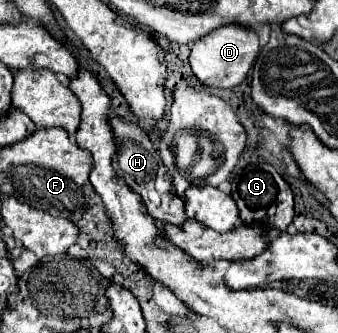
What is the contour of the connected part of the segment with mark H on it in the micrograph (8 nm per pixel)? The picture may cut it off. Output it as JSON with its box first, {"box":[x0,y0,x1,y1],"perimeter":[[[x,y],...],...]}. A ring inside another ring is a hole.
{"box":[110,117,186,225],"perimeter":[[[110,117],[110,129],[114,131],[114,143],[118,149],[116,155],[112,157],[112,167],[114,167],[116,175],[120,175],[128,183],[128,187],[142,197],[142,201],[148,209],[148,215],[154,221],[160,221],[164,225],[168,225],[168,223],[182,225],[186,221],[184,201],[176,195],[172,177],[164,169],[162,159],[160,159],[158,151],[152,147],[146,131],[136,121],[124,119],[124,117]]]}

